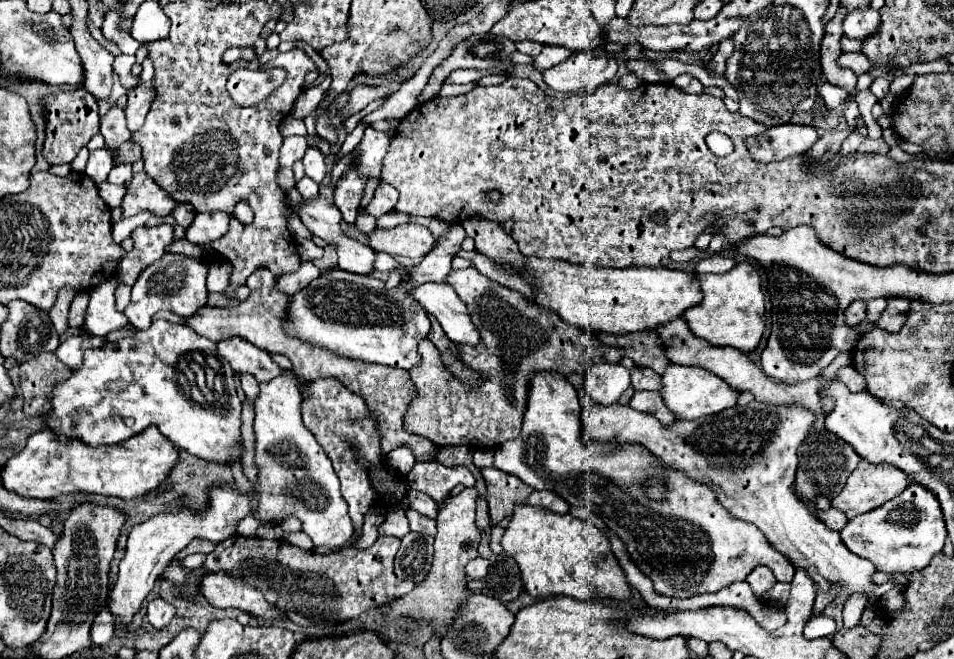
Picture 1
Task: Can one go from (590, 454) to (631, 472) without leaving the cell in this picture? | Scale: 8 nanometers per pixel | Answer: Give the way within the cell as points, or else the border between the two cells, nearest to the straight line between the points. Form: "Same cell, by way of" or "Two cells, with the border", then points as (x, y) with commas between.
Same cell, by way of (609, 473)

